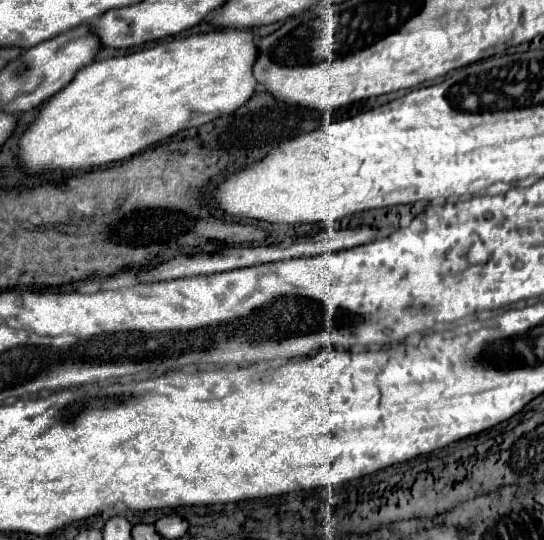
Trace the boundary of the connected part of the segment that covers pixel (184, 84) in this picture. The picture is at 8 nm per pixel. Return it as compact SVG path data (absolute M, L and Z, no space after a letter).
M211 29L207 33L193 33L189 37L169 37L169 39L163 39L163 41L157 41L153 45L147 45L139 51L133 51L129 55L119 55L119 57L113 57L113 59L105 59L105 61L95 61L87 67L83 67L75 79L59 93L55 93L49 103L43 105L43 109L39 111L39 117L35 119L35 123L25 131L25 135L19 139L19 161L21 165L31 171L31 173L43 173L45 169L91 169L91 167L101 167L101 165L107 165L107 163L113 163L113 161L123 161L123 159L129 159L133 157L135 153L143 151L145 147L157 143L157 141L163 141L183 129L189 129L189 127L199 127L203 123L209 123L217 117L223 117L223 115L231 115L231 111L237 111L237 107L243 107L243 103L247 103L247 99L251 99L251 95L257 91L259 83L255 83L255 77L251 75L251 63L255 63L255 43L257 43L257 35L249 29L243 29L243 31L235 31L235 29Z

